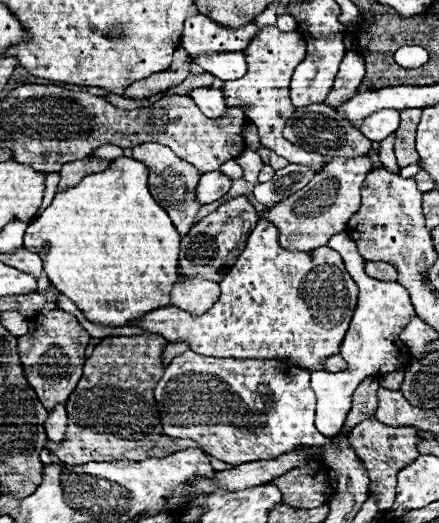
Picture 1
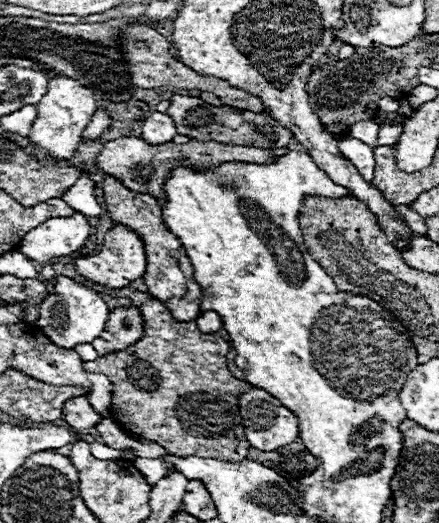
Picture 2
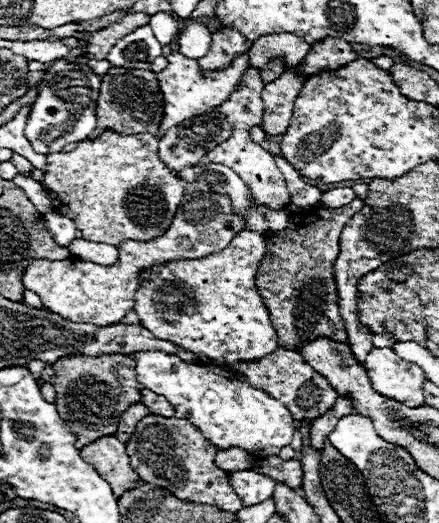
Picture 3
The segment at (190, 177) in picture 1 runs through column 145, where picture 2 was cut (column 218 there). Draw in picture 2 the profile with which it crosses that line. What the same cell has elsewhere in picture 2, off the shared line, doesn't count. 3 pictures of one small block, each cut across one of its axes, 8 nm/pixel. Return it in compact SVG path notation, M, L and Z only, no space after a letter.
M116 138L104 144L100 154L96 156L96 166L108 174L114 176L116 180L124 182L124 186L130 186L130 190L152 194L154 198L164 198L162 182L166 180L168 172L174 166L188 164L188 166L198 166L198 168L208 168L216 166L222 162L272 162L274 154L270 150L254 148L254 146L230 146L230 144L220 144L220 142L198 142L190 140L188 144L158 144L152 146L144 142L142 138Z

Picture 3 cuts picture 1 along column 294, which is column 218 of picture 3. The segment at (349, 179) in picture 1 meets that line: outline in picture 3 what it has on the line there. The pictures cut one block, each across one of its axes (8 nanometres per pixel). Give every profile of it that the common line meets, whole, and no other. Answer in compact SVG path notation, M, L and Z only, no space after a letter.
M194 192L194 194L186 194L180 202L180 208L174 216L172 226L168 228L168 232L160 238L154 238L150 242L136 242L136 240L128 240L122 246L118 246L120 252L120 260L114 266L98 266L98 264L84 264L78 258L68 258L68 260L34 260L26 272L24 272L24 286L32 292L36 292L44 304L44 308L72 320L72 322L86 322L86 324L96 324L96 326L110 326L116 324L124 318L124 314L128 310L132 310L134 306L134 294L138 290L138 274L144 268L150 268L154 264L164 264L170 260L184 260L184 258L204 258L210 256L222 248L226 248L232 238L240 232L246 230L246 220L238 214L234 214L232 210L232 200L230 196L218 194L218 192Z

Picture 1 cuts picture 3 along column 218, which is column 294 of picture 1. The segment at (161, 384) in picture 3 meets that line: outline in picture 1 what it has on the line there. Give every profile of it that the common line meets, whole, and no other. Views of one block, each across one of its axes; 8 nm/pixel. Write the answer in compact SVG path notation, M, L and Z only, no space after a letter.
M186 350L168 364L164 376L154 388L154 398L160 410L164 434L172 438L190 438L210 456L234 466L256 460L272 460L300 446L322 446L328 442L328 438L314 426L316 394L310 388L310 372L286 366L280 360L214 358Z

